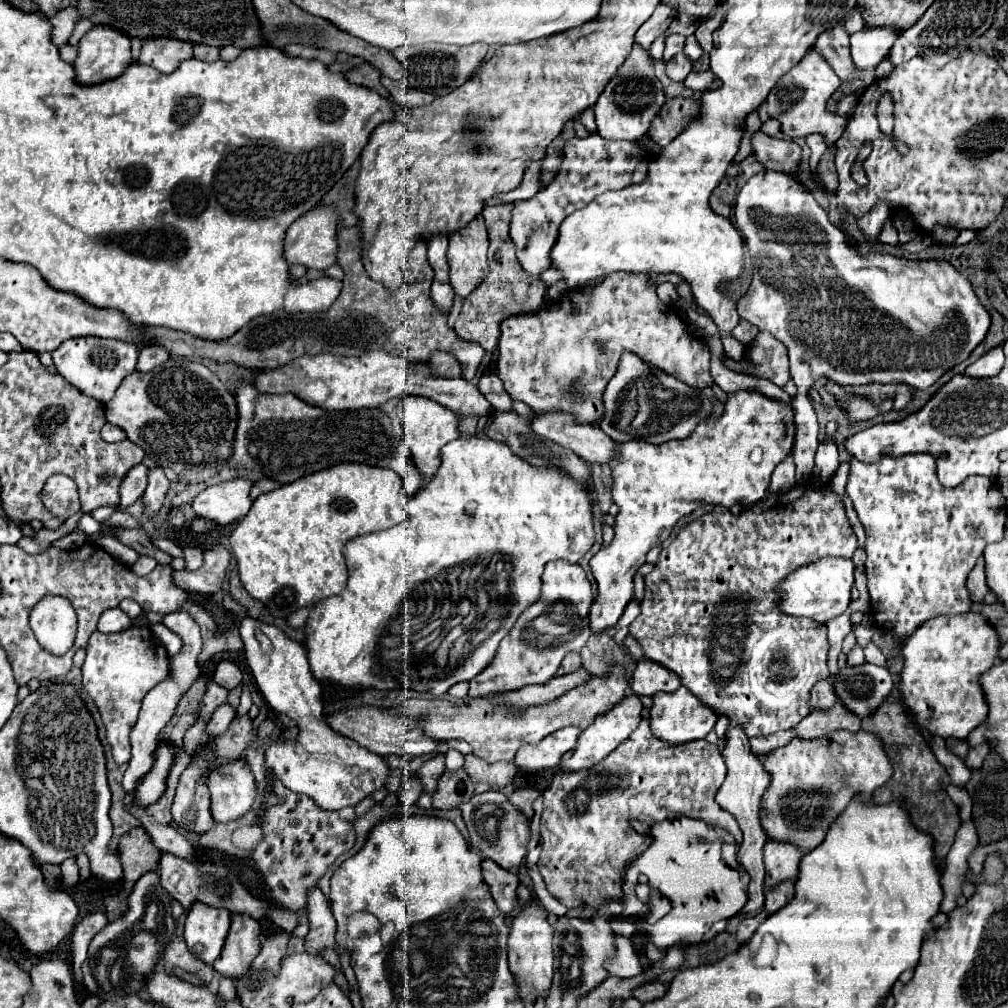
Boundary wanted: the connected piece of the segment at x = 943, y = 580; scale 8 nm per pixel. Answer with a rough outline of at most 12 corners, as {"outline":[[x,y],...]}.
{"outline":[[930,454],[862,464],[870,614],[904,640],[972,608],[1004,538],[996,478],[948,490]]}

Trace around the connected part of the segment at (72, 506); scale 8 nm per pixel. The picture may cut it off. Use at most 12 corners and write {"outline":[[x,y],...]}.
{"outline":[[64,474],[48,478],[44,508],[66,522],[80,510],[78,490]]}

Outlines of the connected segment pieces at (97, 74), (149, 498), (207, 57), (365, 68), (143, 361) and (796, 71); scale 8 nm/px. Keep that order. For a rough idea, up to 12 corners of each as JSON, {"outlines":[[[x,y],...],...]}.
{"outlines":[[[90,28],[78,44],[76,80],[100,84],[130,62],[130,36]],[[160,466],[148,468],[146,514],[162,508],[168,484]],[[196,44],[194,58],[214,62],[220,58],[220,48]],[[370,64],[358,66],[346,80],[368,86],[384,96],[390,94],[380,86],[380,72]],[[144,346],[136,370],[150,372],[170,354],[162,346]],[[810,50],[768,94],[768,114],[790,138],[834,144],[847,119],[826,110],[840,88]]]}

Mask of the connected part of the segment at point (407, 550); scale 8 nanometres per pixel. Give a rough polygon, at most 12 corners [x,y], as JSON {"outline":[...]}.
{"outline":[[458,438],[344,546],[318,680],[442,698],[496,656],[594,492]]}

